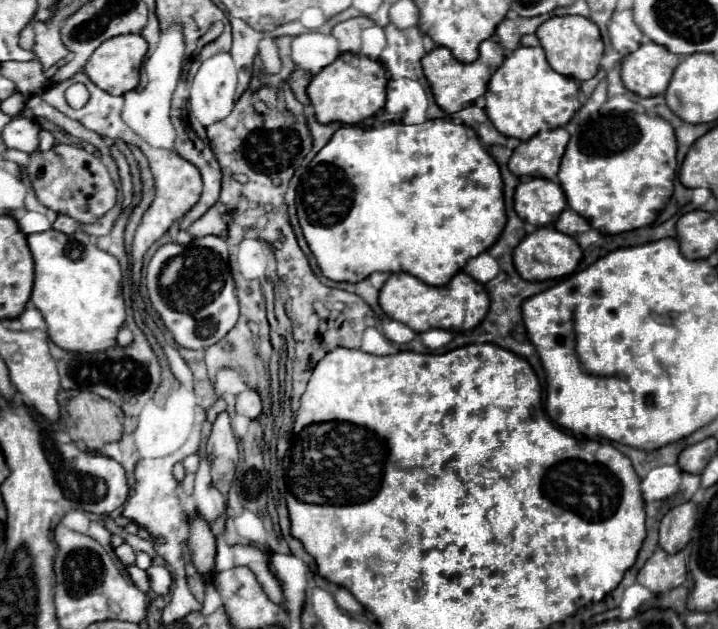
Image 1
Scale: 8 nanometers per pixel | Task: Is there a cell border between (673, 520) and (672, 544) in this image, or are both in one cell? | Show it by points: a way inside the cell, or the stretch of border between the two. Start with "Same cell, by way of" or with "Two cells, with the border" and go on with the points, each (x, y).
Same cell, by way of (674, 532)

